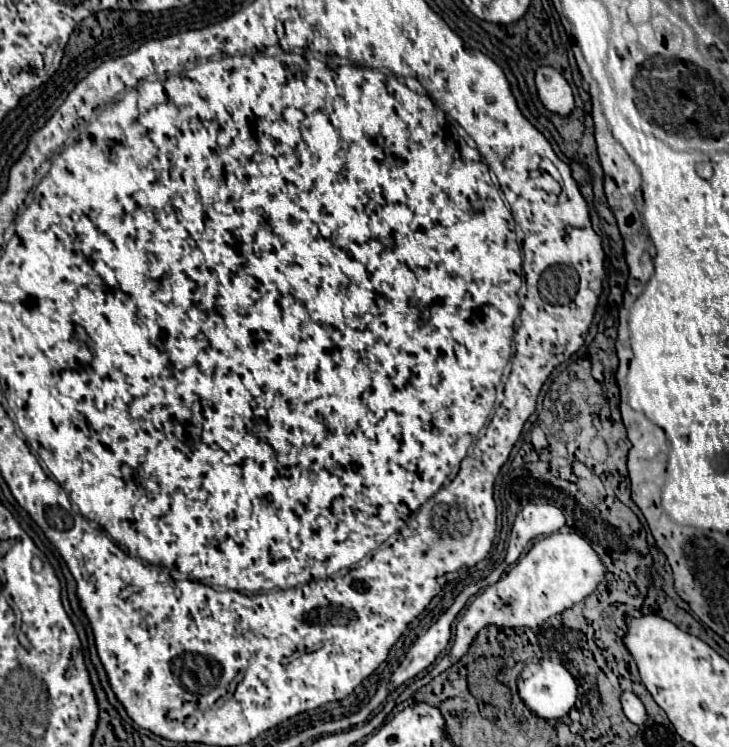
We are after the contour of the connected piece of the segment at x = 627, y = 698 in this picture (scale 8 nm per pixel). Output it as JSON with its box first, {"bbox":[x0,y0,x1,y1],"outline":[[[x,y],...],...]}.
{"bbox":[621,691,647,726],"outline":[[[625,691],[625,693],[621,695],[621,707],[623,707],[623,713],[625,713],[625,717],[627,717],[629,721],[633,721],[634,724],[639,726],[645,723],[647,713],[645,713],[645,707],[643,707],[643,703],[639,701],[637,695]]]}

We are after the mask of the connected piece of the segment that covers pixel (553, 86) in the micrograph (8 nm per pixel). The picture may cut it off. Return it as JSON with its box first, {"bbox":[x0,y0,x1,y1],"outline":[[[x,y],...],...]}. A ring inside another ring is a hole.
{"bbox":[535,67,573,115],"outline":[[[539,67],[535,71],[535,85],[545,109],[557,115],[569,115],[573,111],[571,87],[557,69]]]}

